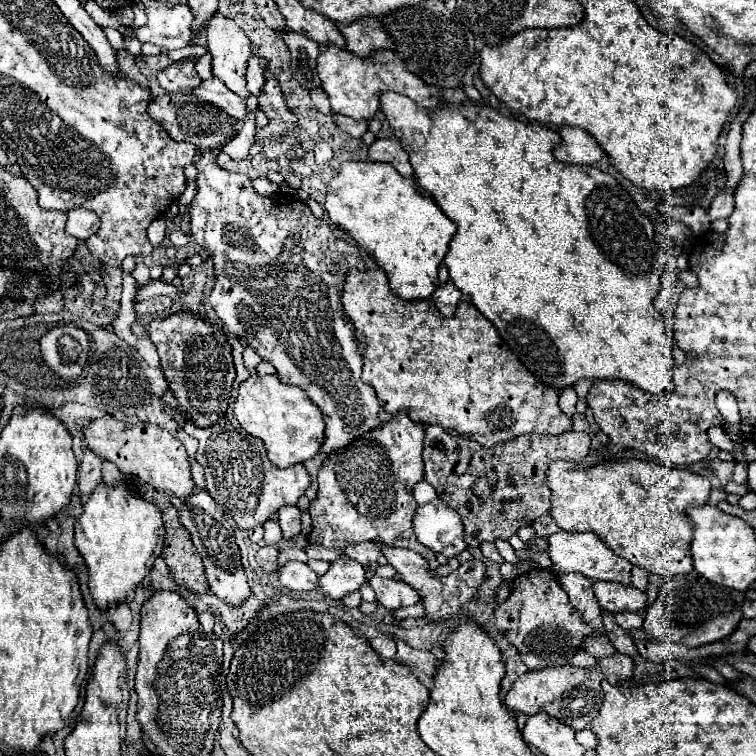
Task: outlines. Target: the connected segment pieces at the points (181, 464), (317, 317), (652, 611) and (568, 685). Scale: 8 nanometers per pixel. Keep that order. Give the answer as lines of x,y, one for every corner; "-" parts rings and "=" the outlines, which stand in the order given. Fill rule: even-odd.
104,416
92,420
90,426
84,428
84,436
88,448
100,458
114,462
122,474
138,478
156,490
170,490
178,498
186,498
194,492
190,460
182,442
176,440
170,432
162,430
160,426
144,424
144,422
128,424
116,420
114,416
=
208,150
208,152
202,152
200,154
200,160
196,162
196,168
198,168
198,194
194,198
194,202
190,204
190,214
192,214
192,238
196,240
196,244
200,244
202,248
206,248
214,260
214,272
216,272
216,286
210,294
210,304
214,308
214,312
218,314
218,318
222,320
222,328
224,332
236,336
242,344
248,344
256,350
256,354
274,364
276,372
278,372
278,378
280,382
284,384
292,384
292,386
298,386
302,388
308,398
322,410
324,414
324,422
326,422
326,440
320,448
320,452
324,456
344,448
344,446
350,446
354,440
366,436
370,430
374,430
380,420
378,420
378,410
380,410
380,402
376,400
376,394
372,392
372,388
368,388
368,384
364,384
360,380
360,372
362,372
362,356
358,354
358,342
354,338
354,328
352,328
352,322
348,320
348,316
344,316
344,308
342,308
342,302
340,302
340,296
342,296
342,288
344,288
344,278
346,278
346,272
350,268
358,268
358,270
364,270
364,262
360,258
360,252
358,252
358,246
352,246
350,242
342,240
342,238
336,238
330,224
324,222
324,220
318,220
314,218
314,214
310,212
310,208
300,202
294,194
284,194
284,192
278,192
276,196
270,196
270,198
264,198
260,194
254,192
248,176
244,174
234,174
234,172
228,172
224,168
220,168
216,164
216,158
218,158
220,150
=
682,576
682,578
666,580
660,586
658,598
654,600
654,604
646,612
644,632
654,642
684,644
688,648
698,648
698,646
704,646
704,644
712,644
712,642
724,640
726,636
730,636
736,630
738,622
742,620
742,602
744,602
744,598
746,598
746,592
736,592
736,590
712,584
710,580
704,580
702,576
=
614,652
614,655
610,657
599,659
594,670
584,670
584,668
576,668
576,666
532,670
532,672
526,672
524,676
520,676
512,684
512,688
506,694
504,704
506,704
506,708
510,708
514,712
522,712
526,716
532,716
532,714
538,714
540,710
544,710
546,714
560,720
562,724
566,724
574,730
582,730
598,716
598,710
602,704
600,682
606,678
608,682
620,684
622,680
628,680
632,676
632,668
634,668
634,662
630,656

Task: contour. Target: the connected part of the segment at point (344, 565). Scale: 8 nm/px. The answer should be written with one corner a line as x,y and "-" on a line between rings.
340,556
336,562
332,562
330,570
324,576
320,576
320,590
330,598
340,600
350,592
358,590
364,582
366,582
364,568
356,560

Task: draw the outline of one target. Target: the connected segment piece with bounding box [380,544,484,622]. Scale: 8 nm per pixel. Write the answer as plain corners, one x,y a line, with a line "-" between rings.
380,544
382,554
386,556
388,564
394,566
394,570
400,574
402,580
406,584
410,584
412,588
416,588
416,592
422,596
424,606
426,606
426,618
434,620
434,622
442,622
448,618
454,618
458,614
458,610
462,612
462,608
468,606
468,602
476,596
478,586
482,584
484,578
484,564
476,558
468,560
466,564
462,564
456,572
452,572
450,576
444,578
434,578
426,566
426,560
422,556
418,556
412,550
404,550
404,548
394,548
388,544

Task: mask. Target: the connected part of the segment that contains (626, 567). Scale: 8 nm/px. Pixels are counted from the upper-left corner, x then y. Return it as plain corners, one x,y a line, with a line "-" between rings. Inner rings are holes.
560,530
558,534
554,534
550,540
550,558
554,568
560,574
568,574
568,572
578,572
590,580
604,580
604,582
620,582
624,586
630,586
630,570
632,564
628,564
628,560
618,558
616,554
610,552
610,548
596,536
590,532
582,532
582,534
570,534

